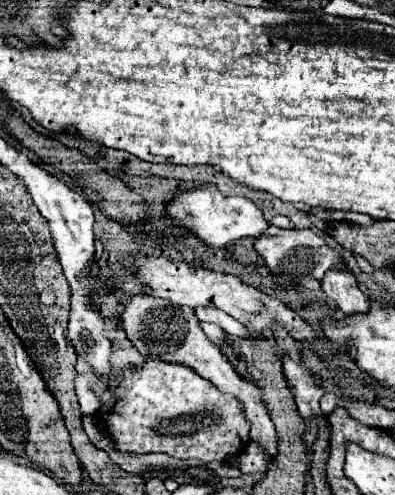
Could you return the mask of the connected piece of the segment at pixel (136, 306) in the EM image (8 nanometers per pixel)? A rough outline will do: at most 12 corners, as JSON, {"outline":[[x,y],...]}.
{"outline":[[135,295],[121,307],[143,357],[187,365],[243,403],[249,439],[277,453],[261,403],[193,309]]}

